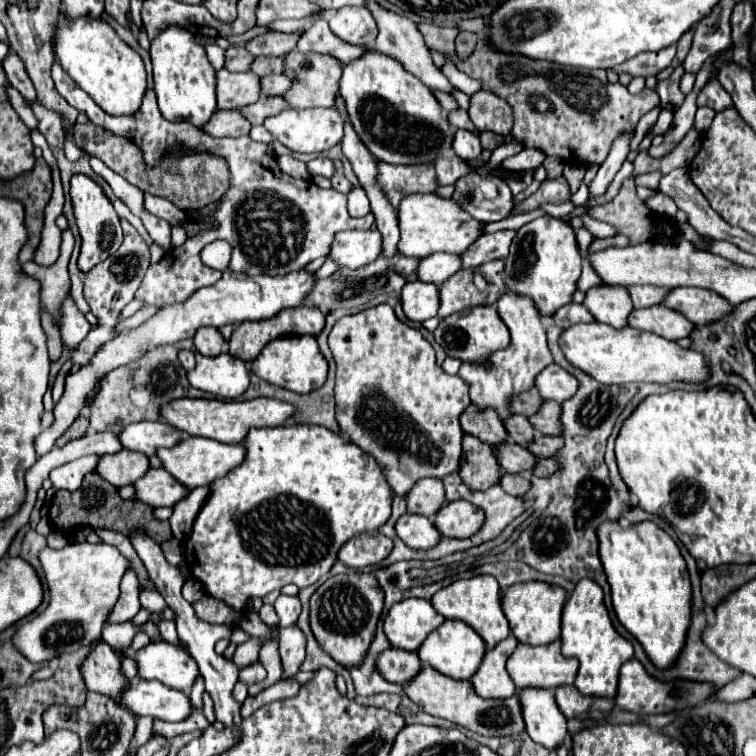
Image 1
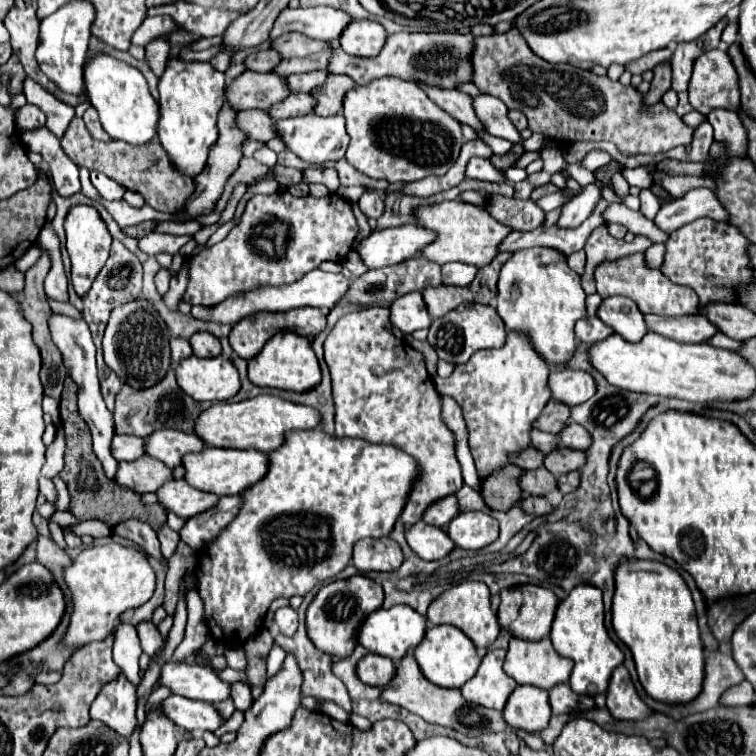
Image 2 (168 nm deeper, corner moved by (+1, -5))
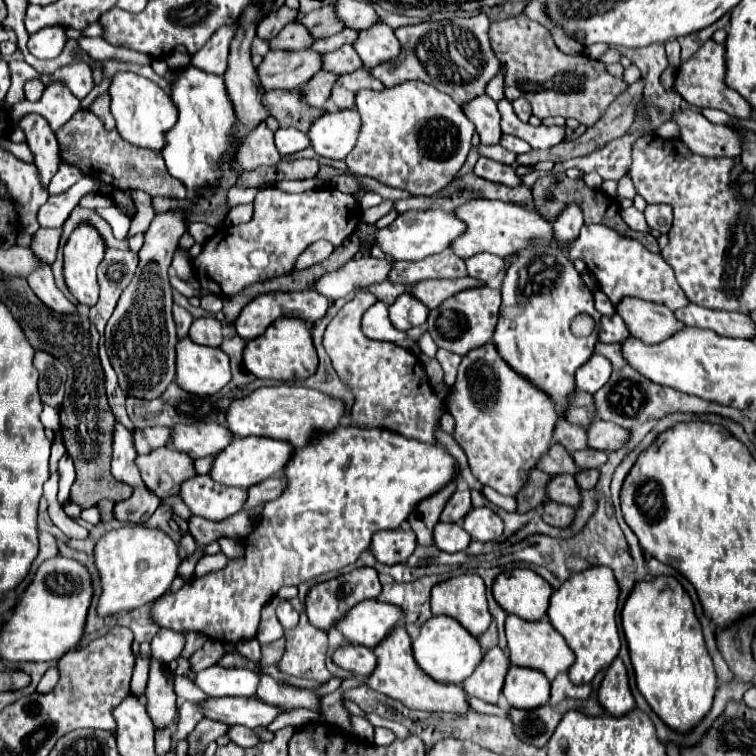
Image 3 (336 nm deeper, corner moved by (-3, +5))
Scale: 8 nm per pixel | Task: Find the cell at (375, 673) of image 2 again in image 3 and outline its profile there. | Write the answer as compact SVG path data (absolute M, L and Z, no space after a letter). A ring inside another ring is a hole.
M344 644L332 654L332 662L350 674L368 676L376 668L376 658L370 648L358 644Z

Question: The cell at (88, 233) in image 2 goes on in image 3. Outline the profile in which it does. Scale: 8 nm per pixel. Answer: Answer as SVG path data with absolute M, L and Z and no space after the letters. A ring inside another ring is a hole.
M88 224L78 226L64 246L64 282L78 304L94 306L98 302L96 268L104 250L104 240Z

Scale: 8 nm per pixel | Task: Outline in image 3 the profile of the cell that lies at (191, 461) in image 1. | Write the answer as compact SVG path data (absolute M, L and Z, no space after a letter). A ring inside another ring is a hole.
M236 438L228 448L224 448L212 466L210 476L224 484L224 486L236 486L236 488L250 488L254 484L260 484L262 480L280 474L284 466L288 464L290 456L294 454L294 446L286 440L272 440L272 438Z

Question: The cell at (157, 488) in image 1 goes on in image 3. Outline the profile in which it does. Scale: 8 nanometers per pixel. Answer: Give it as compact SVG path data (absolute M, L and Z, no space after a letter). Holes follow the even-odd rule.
M194 476L182 484L180 498L194 516L220 522L244 508L248 490L222 486L210 476Z

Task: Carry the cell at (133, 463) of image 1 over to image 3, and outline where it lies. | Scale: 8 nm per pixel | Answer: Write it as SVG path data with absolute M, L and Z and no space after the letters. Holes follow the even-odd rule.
M172 446L158 448L146 456L138 456L136 464L146 488L162 500L176 496L182 482L196 476L194 460Z

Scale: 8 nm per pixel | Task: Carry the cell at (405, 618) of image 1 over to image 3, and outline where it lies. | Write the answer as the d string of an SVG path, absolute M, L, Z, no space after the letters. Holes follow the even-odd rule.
M364 600L340 618L334 628L340 630L348 642L374 648L400 620L400 608L378 600Z

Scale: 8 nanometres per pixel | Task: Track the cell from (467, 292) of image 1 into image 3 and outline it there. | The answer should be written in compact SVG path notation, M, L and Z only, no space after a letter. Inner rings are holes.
M456 278L456 280L424 280L410 286L410 294L428 308L440 306L446 298L478 286L476 278Z

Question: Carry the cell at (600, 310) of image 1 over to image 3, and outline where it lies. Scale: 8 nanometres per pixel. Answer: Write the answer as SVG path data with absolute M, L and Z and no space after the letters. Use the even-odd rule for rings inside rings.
M640 298L622 300L616 312L626 320L630 334L644 344L660 344L684 328L684 324L676 320L674 312L664 304L654 304Z

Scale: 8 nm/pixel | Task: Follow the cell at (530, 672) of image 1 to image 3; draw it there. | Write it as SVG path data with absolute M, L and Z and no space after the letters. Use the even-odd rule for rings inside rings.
M518 616L506 618L506 640L508 640L508 652L510 652L510 664L514 666L526 666L536 668L552 680L560 672L568 672L570 664L574 662L574 652L566 644L566 640L552 628L548 618L542 618L540 622L526 622Z

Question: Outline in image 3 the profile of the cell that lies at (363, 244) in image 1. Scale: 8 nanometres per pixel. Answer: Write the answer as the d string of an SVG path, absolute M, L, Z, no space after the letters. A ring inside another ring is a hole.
M408 210L398 214L398 218L388 226L378 230L378 244L384 248L386 256L392 260L424 260L426 256L438 254L452 246L452 242L466 232L466 224L446 210Z

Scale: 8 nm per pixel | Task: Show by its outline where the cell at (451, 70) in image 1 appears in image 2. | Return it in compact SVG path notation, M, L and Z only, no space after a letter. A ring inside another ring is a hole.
M480 94L480 96L472 98L472 104L474 104L474 112L486 132L506 138L512 144L522 142L518 130L512 126L512 122L508 122L508 116L506 116L508 108L500 98L490 96L490 94Z

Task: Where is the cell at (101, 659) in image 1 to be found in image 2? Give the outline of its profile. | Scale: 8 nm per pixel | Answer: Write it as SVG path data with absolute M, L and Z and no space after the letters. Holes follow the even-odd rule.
M118 674L100 690L92 702L90 716L102 720L118 734L130 736L136 728L136 686L124 674Z

